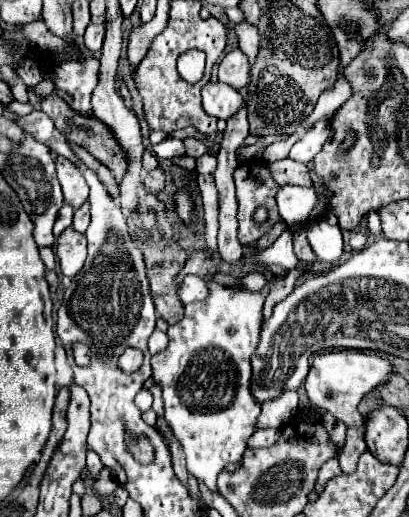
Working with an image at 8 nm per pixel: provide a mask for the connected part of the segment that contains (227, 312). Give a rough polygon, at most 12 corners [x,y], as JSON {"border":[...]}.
{"border":[[216,283],[151,358],[188,473],[216,487],[260,415],[250,357],[260,291]]}

